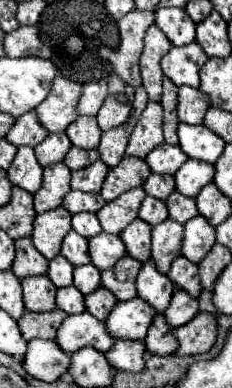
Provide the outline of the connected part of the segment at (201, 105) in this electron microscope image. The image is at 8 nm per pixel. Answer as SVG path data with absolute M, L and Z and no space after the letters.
M179 87L179 119L189 125L201 125L207 109L211 107L209 97L193 87Z

